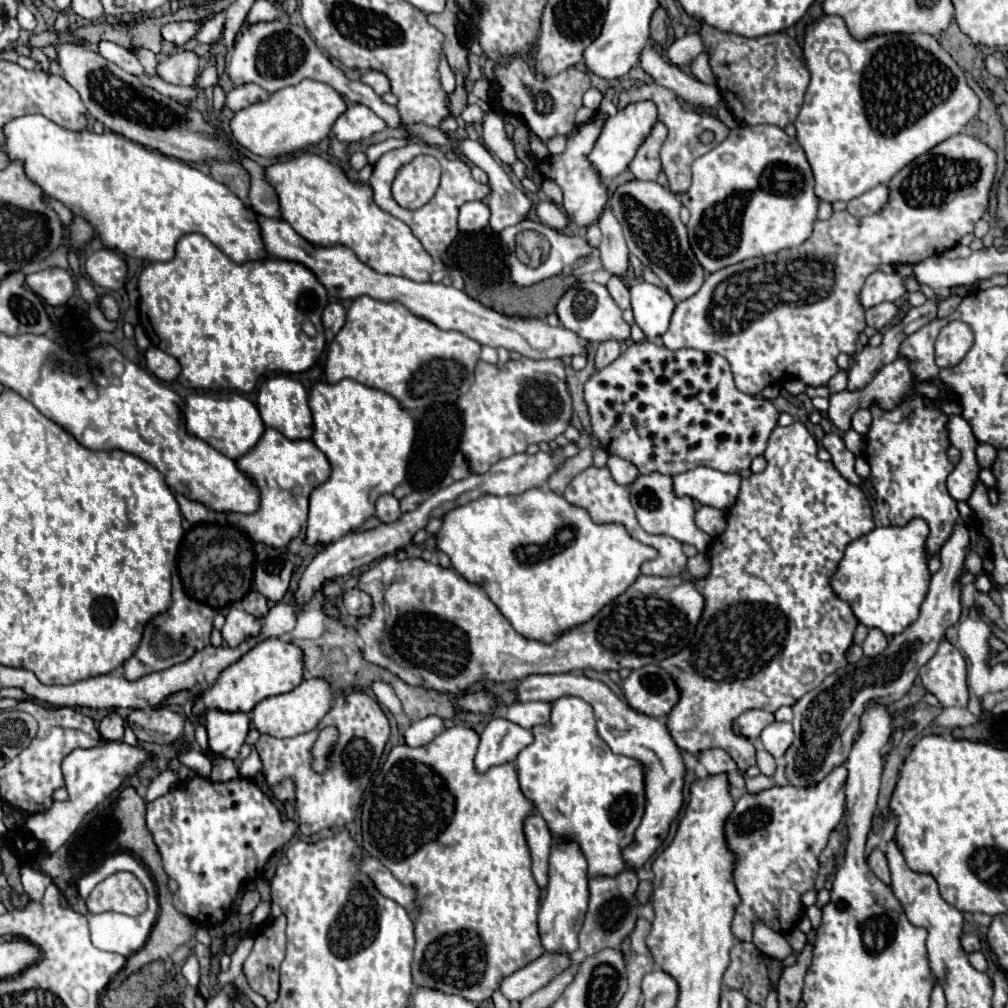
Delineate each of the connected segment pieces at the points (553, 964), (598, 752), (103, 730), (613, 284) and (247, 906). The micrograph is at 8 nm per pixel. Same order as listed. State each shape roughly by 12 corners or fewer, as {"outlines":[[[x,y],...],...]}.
{"outlines":[[[544,952],[504,978],[500,990],[520,1002],[572,960],[568,952]],[[552,702],[516,758],[552,834],[588,876],[624,870],[646,768],[596,734],[592,706]],[[110,712],[100,722],[100,734],[122,740],[124,718]],[[620,278],[606,284],[610,296],[622,310],[630,308],[630,294]],[[250,890],[242,896],[240,914],[250,914],[260,902],[260,894]]]}

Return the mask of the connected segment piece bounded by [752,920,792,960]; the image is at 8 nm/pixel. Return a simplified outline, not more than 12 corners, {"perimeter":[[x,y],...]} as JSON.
{"perimeter":[[762,920],[754,922],[754,942],[764,954],[784,960],[792,952],[784,936]]}

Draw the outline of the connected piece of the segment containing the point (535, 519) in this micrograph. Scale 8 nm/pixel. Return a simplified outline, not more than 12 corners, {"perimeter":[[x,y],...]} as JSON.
{"perimeter":[[542,488],[484,494],[436,542],[552,642],[656,548]]}

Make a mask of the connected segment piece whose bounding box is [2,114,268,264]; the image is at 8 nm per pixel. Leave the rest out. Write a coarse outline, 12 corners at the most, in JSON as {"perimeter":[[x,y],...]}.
{"perimeter":[[42,114],[2,150],[106,248],[166,262],[206,236],[268,256],[224,184]]}

